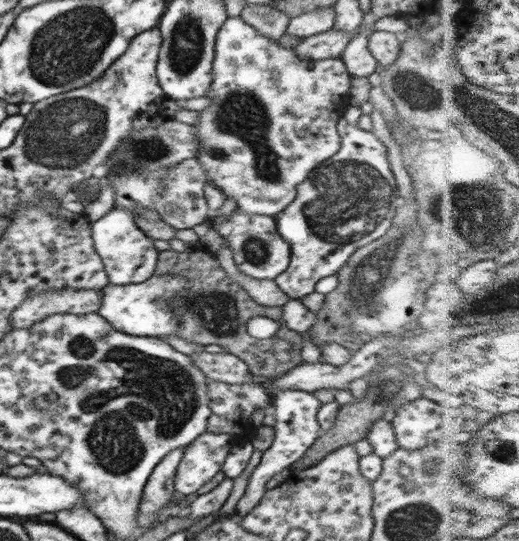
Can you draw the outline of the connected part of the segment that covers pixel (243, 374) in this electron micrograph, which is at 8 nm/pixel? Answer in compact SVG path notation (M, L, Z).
M202 351L189 357L207 379L215 380L215 382L240 385L255 381L249 364L229 351L219 354Z

